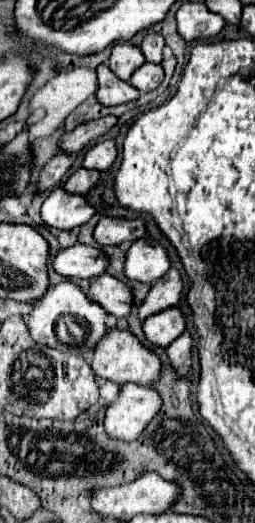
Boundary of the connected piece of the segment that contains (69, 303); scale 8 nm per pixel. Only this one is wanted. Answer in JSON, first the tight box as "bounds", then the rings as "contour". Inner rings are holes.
{"bounds":[28,282,110,358],"contour":[[[60,282],[40,298],[40,304],[30,312],[28,326],[30,334],[36,342],[42,342],[50,348],[56,348],[60,352],[70,352],[82,358],[92,358],[94,346],[108,334],[110,326],[104,322],[108,312],[94,300],[88,298],[88,294],[76,286],[74,282]]]}

